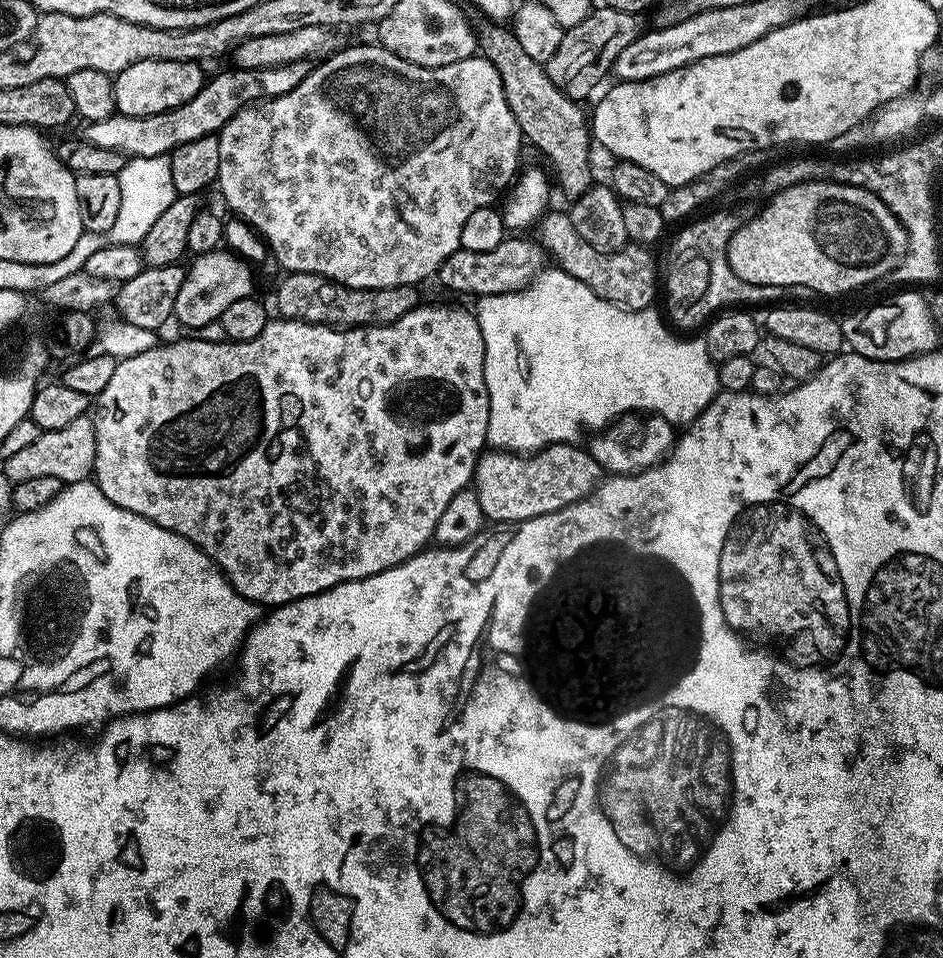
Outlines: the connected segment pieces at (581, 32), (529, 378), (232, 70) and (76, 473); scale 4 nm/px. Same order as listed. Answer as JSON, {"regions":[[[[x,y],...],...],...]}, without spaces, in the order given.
{"regions":[[[[607,6],[593,7],[592,13],[582,18],[578,26],[565,31],[554,58],[550,58],[550,62],[544,65],[550,82],[554,82],[554,86],[558,86],[558,90],[562,90],[562,94],[570,99],[584,102],[603,82],[604,75],[613,71],[618,54],[622,54],[622,50],[626,50],[630,42],[640,37],[640,20],[641,17],[634,12],[623,12]]],[[[552,266],[535,276],[525,288],[517,288],[515,292],[502,292],[493,296],[479,297],[478,306],[475,305],[476,320],[482,330],[482,338],[486,346],[486,362],[484,373],[486,374],[486,390],[490,398],[490,418],[488,419],[488,444],[496,450],[507,450],[521,454],[531,454],[540,451],[548,444],[575,444],[581,438],[584,428],[591,430],[603,430],[622,416],[629,414],[651,414],[666,418],[673,426],[687,426],[693,420],[697,420],[710,406],[710,402],[721,391],[717,374],[717,365],[712,356],[706,350],[703,339],[679,340],[668,333],[669,325],[656,313],[656,310],[642,312],[630,312],[627,308],[619,308],[611,304],[603,295],[595,292],[592,284],[578,282],[570,274],[561,272],[559,268]]],[[[307,60],[258,70],[228,66],[225,72],[220,72],[217,76],[209,75],[198,90],[198,94],[194,94],[190,102],[182,106],[174,106],[174,110],[166,110],[162,114],[150,114],[149,116],[127,116],[116,112],[110,118],[85,123],[82,136],[94,146],[122,152],[128,158],[168,156],[178,146],[186,142],[194,142],[194,138],[217,135],[220,129],[226,126],[226,122],[230,122],[234,114],[238,114],[238,110],[250,104],[258,104],[262,100],[272,100],[275,96],[294,90],[294,86],[298,86],[302,78],[309,76],[312,69],[313,65]]],[[[85,414],[74,418],[74,422],[69,422],[67,426],[62,426],[62,430],[41,432],[31,446],[24,447],[19,454],[10,454],[10,458],[3,461],[2,471],[13,482],[26,478],[58,478],[67,486],[93,475],[95,453],[92,416]]]]}

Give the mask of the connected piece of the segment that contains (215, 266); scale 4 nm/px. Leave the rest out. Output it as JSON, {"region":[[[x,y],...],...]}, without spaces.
{"region":[[[233,251],[206,252],[197,255],[192,261],[194,261],[192,265],[187,265],[182,290],[178,290],[178,298],[174,302],[172,314],[175,323],[185,324],[188,328],[204,328],[207,324],[215,325],[220,319],[222,310],[226,310],[226,306],[238,302],[238,298],[253,295],[253,265],[247,259],[241,259]]]}

